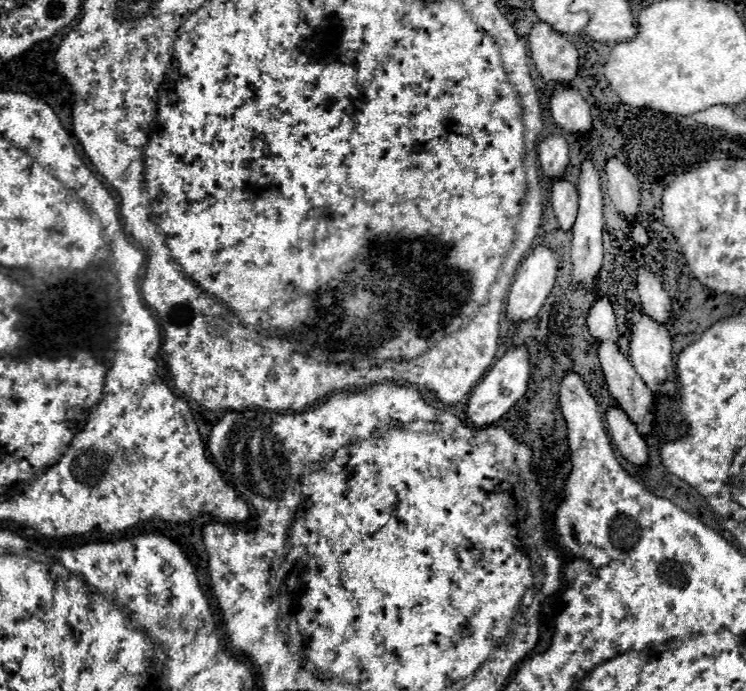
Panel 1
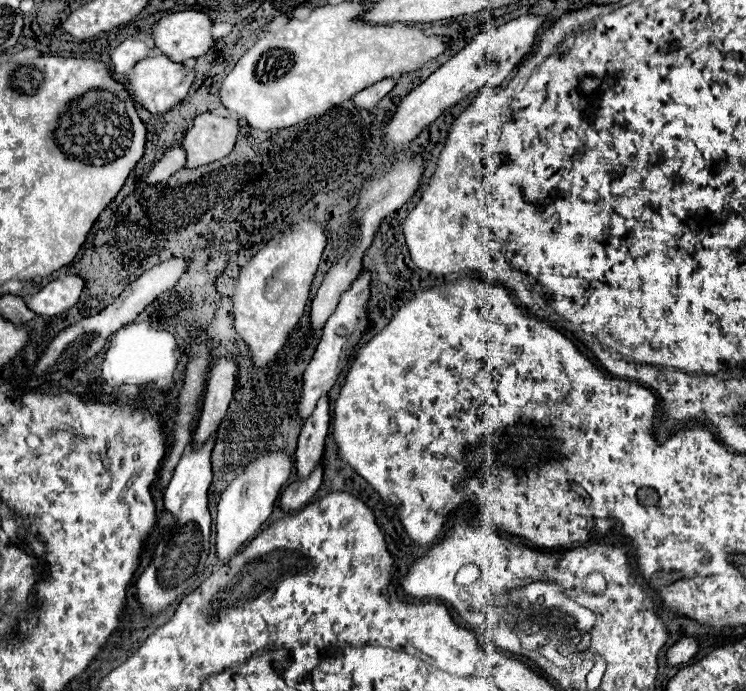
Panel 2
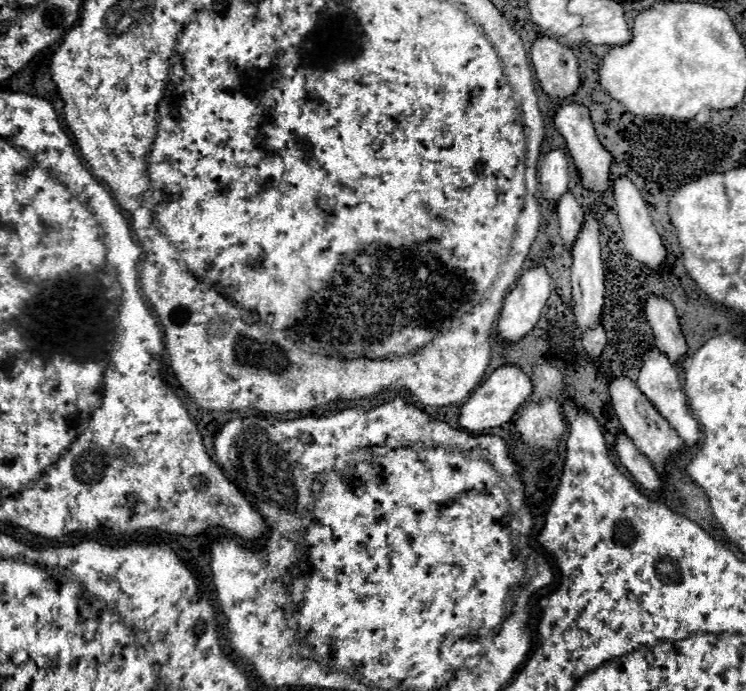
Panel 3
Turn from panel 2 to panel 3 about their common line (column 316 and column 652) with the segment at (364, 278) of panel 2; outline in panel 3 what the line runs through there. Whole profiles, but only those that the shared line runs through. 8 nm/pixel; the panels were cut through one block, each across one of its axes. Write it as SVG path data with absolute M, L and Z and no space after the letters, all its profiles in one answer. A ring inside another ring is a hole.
M646 348L644 350L644 354L642 354L642 366L640 366L640 374L638 374L638 386L654 402L654 406L658 408L658 412L674 426L674 430L678 432L678 436L688 446L696 446L698 440L700 440L700 430L698 430L696 420L688 414L686 398L684 398L682 384L680 384L680 376L678 376L674 364L668 360L668 356L664 352L660 352L658 348Z

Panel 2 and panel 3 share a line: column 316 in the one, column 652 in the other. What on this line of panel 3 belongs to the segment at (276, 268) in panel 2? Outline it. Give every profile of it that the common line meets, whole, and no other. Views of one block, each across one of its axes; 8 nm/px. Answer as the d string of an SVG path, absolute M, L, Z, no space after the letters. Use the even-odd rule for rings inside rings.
M618 176L614 180L614 184L612 184L612 194L614 194L614 202L616 202L616 212L618 212L618 218L620 218L620 226L622 226L622 232L624 232L624 246L626 246L626 250L636 260L648 264L650 268L654 268L658 272L660 262L666 258L666 248L662 246L662 240L660 240L654 224L650 222L648 208L646 208L646 202L640 196L640 190L628 178Z

